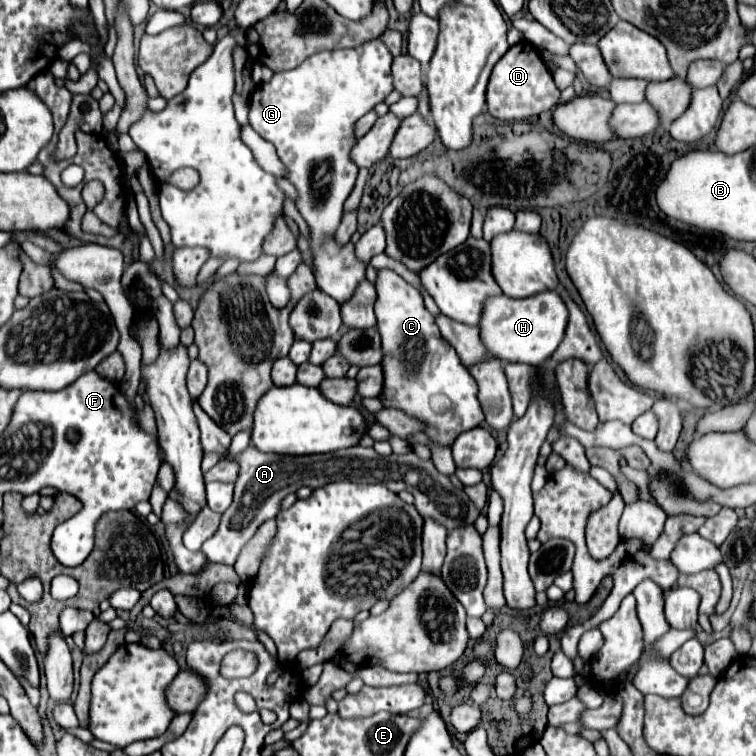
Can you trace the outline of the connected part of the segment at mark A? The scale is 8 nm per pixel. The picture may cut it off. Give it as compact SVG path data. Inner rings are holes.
M195 403L195 417L201 429L201 445L205 451L217 451L225 455L227 461L235 461L239 465L239 477L235 481L235 497L231 507L221 515L221 525L203 543L203 553L211 563L223 563L233 567L241 549L251 541L251 537L257 533L259 525L263 525L267 519L275 519L277 513L281 511L281 501L285 495L295 493L299 487L321 487L331 481L353 481L353 483L383 483L387 489L393 493L399 491L409 491L415 497L415 507L423 517L433 517L439 523L447 527L447 531L463 527L463 525L473 525L479 517L479 509L475 503L465 495L463 489L457 489L447 475L439 473L433 465L431 459L423 461L419 459L413 451L405 455L389 455L381 457L375 453L373 447L363 447L355 445L351 449L339 449L335 453L319 455L319 457L283 457L279 453L259 453L255 445L249 445L237 455L229 455L229 445L231 445L231 435L223 433L219 425L203 413L203 409Z

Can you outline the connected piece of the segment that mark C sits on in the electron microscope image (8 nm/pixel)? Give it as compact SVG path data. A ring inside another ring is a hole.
M381 269L377 275L377 329L383 341L385 387L381 401L385 407L401 409L427 423L427 435L439 445L451 445L459 433L479 427L483 411L477 401L477 383L461 365L455 349L441 337L433 315L425 309L417 289L397 273Z

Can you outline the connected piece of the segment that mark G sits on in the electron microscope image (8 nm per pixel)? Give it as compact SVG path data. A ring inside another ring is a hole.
M375 37L371 41L365 41L359 47L353 49L339 49L339 51L321 51L313 57L309 57L303 65L281 71L271 77L271 81L261 83L251 99L249 99L249 125L269 143L275 145L277 155L283 159L283 163L289 169L287 179L297 187L299 201L297 209L303 215L303 219L311 227L311 251L315 255L315 279L317 287L337 299L339 303L347 301L351 293L359 287L359 281L365 279L367 265L361 263L355 257L355 245L347 243L339 247L335 239L327 239L327 225L339 225L343 215L343 203L353 191L355 179L357 179L357 167L349 159L349 151L355 145L353 127L357 119L361 119L365 113L369 113L377 103L381 103L391 91L391 53L381 37Z

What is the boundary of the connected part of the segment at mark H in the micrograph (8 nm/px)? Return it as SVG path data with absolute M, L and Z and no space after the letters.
M545 291L525 299L511 299L505 295L489 297L485 301L483 319L479 327L481 327L483 345L493 357L499 357L503 363L519 361L539 367L561 345L565 337L567 321L569 321L569 311L563 297L557 291Z

